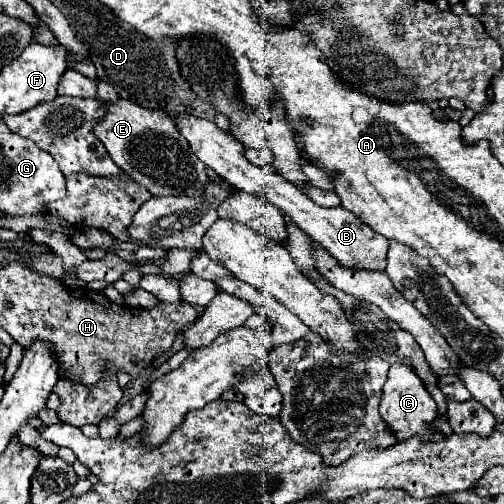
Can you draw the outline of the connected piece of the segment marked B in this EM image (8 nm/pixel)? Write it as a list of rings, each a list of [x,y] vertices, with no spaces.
[[[181,113],[175,117],[175,125],[179,133],[189,141],[191,151],[201,159],[207,167],[211,167],[219,177],[227,179],[233,187],[245,193],[263,193],[271,203],[275,203],[281,213],[289,215],[315,243],[319,243],[325,251],[329,251],[339,265],[347,269],[367,269],[367,271],[385,271],[387,265],[387,249],[389,241],[375,233],[369,225],[365,225],[357,215],[349,213],[343,207],[325,209],[315,205],[307,195],[303,195],[295,185],[283,181],[271,167],[257,167],[243,157],[245,147],[227,131],[219,129],[213,121]]]

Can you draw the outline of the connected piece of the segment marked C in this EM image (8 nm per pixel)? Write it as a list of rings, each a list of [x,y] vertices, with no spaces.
[[[395,363],[389,369],[389,379],[383,387],[383,399],[379,407],[381,419],[387,425],[389,433],[397,437],[397,441],[405,441],[409,437],[419,437],[423,441],[429,441],[431,431],[427,431],[435,417],[437,417],[437,405],[431,399],[429,391],[425,389],[423,381],[415,375],[415,371],[407,363]]]

